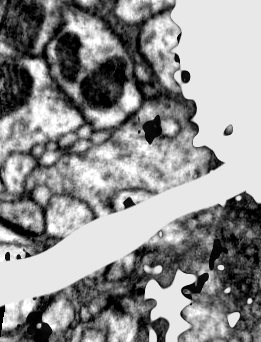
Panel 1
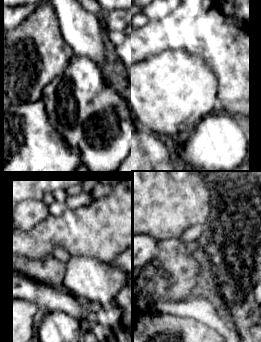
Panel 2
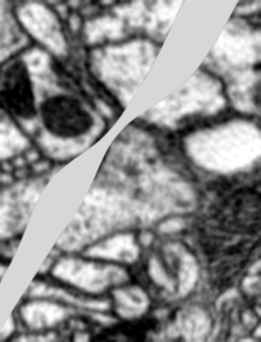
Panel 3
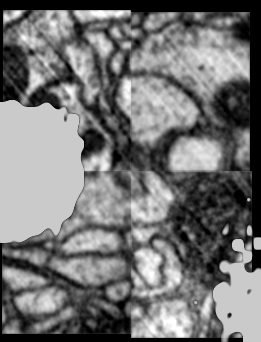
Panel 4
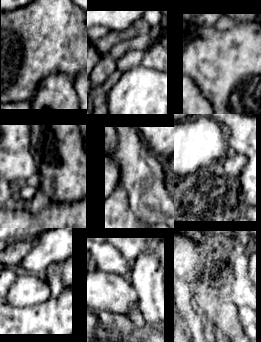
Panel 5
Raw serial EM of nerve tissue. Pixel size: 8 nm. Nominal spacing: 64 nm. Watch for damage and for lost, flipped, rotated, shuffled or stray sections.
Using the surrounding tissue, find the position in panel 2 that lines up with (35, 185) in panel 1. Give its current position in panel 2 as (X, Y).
(47, 235)

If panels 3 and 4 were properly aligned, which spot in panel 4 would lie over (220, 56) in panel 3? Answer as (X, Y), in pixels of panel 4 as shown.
(199, 69)

